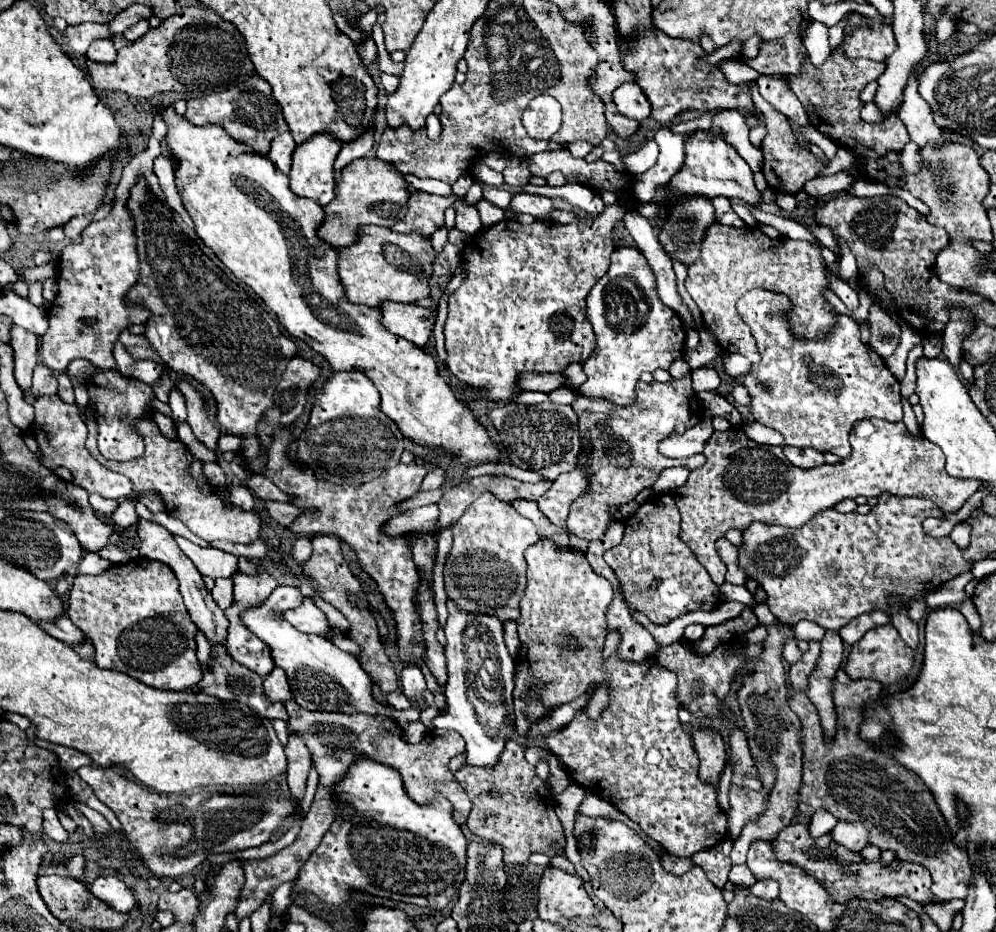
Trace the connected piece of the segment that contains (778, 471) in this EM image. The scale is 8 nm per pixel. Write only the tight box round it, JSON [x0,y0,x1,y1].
[673,419,979,585]

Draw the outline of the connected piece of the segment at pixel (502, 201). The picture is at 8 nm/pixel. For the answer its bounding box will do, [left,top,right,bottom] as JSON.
[483,185,512,210]

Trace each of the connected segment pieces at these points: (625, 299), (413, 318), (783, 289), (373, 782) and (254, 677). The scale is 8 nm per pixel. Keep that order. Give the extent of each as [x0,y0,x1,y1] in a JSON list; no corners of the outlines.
[[579,263,685,405],[379,303,435,347],[685,225,833,363],[299,759,467,909],[197,647,287,721]]

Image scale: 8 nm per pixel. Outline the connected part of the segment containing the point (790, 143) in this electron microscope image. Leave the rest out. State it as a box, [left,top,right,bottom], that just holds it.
[751,87,825,195]

